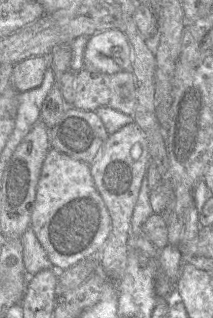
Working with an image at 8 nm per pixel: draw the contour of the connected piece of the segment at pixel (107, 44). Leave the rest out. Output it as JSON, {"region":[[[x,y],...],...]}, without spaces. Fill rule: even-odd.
{"region":[[[114,28],[88,38],[85,67],[113,74],[132,70],[132,50],[124,31]]]}

